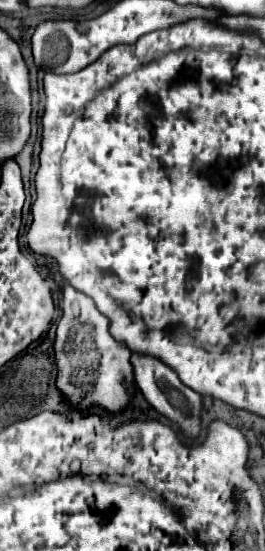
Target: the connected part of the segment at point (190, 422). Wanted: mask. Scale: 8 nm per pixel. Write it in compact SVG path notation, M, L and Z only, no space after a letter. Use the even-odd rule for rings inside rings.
M132 353L132 367L134 367L134 379L138 383L138 387L142 389L142 395L146 397L146 401L164 417L176 421L182 431L186 435L196 437L200 433L200 409L202 409L202 399L196 391L192 391L190 387L186 387L178 375L164 365L162 361L158 361L156 357L150 355L140 355L140 353Z

